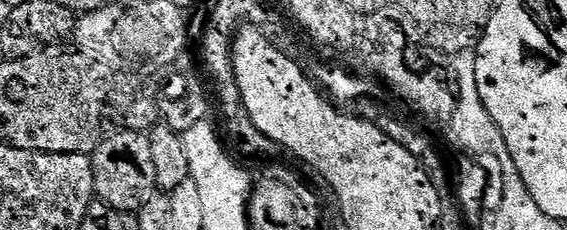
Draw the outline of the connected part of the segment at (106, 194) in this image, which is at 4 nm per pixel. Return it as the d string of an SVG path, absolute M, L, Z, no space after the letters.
M119 130L107 136L104 143L94 149L92 159L97 195L109 207L137 214L156 194L159 183L156 162L152 162L152 146L149 135Z

